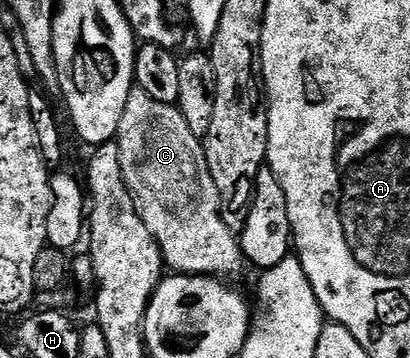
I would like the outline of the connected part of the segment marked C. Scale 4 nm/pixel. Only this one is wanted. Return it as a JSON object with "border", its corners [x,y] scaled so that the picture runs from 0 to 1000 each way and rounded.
{"border":[[[324,249],[307,279],[307,313],[298,313],[298,346],[278,394],[293,419],[295,480],[332,575],[332,598],[390,687],[402,746],[432,765],[495,765],[539,782],[563,779],[563,765],[590,763],[600,723],[585,701],[583,662],[551,637],[537,601],[532,514],[522,514],[522,492],[512,492],[495,394],[463,369],[439,304],[385,291],[385,279],[366,279],[356,257]]]}

